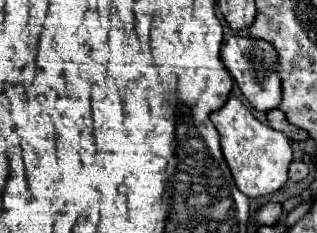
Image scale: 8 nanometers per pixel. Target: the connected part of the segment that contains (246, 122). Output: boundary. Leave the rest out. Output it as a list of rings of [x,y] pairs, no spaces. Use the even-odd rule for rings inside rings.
[[[230,96],[220,110],[212,112],[210,120],[218,128],[224,158],[242,194],[246,194],[248,198],[260,198],[280,190],[286,184],[288,166],[292,162],[292,146],[286,134],[256,120],[252,112],[244,106],[244,102],[234,96]]]

